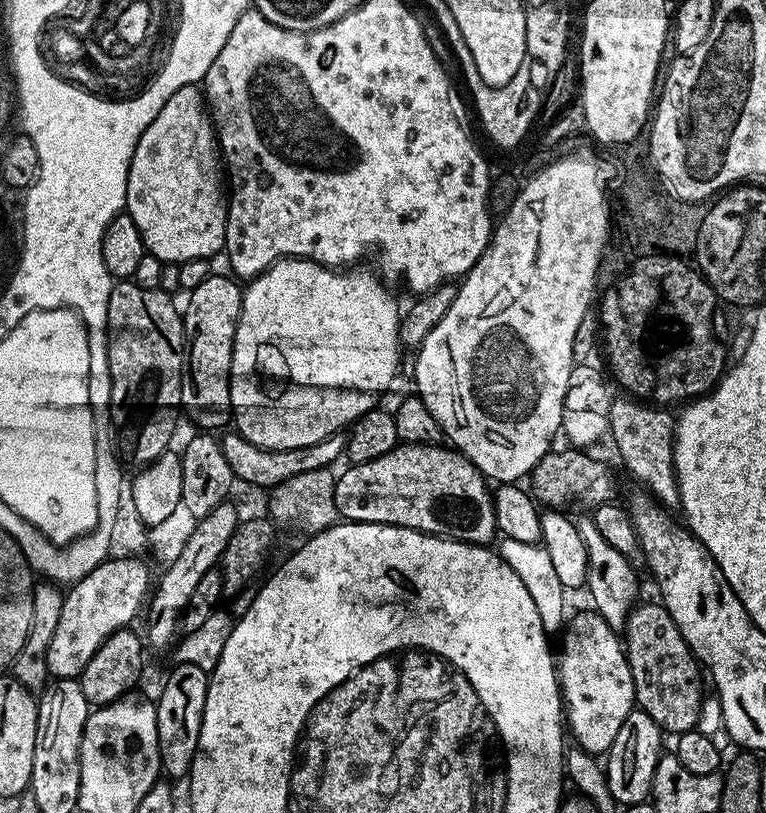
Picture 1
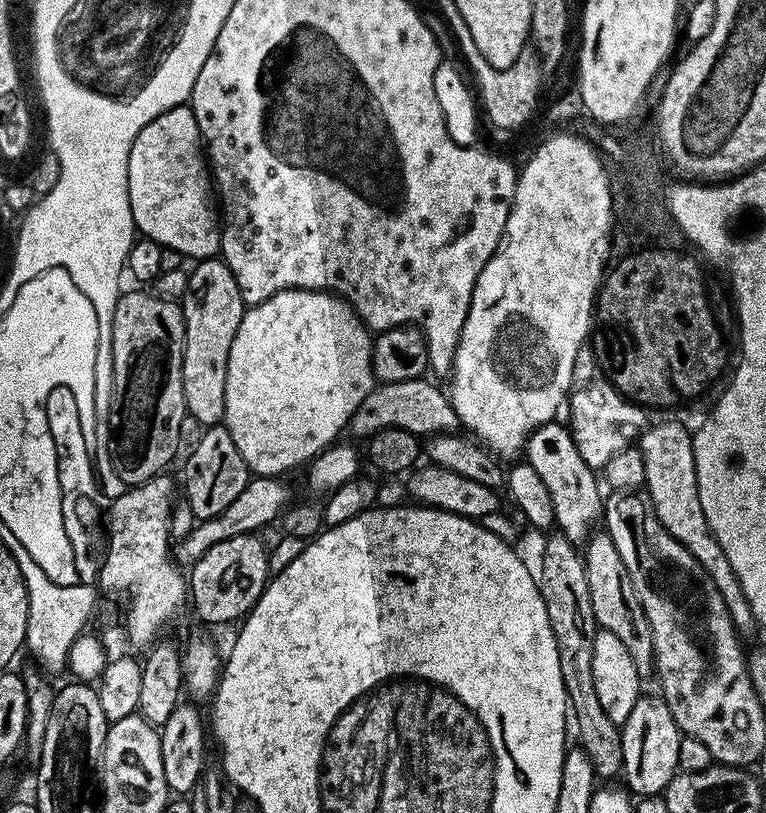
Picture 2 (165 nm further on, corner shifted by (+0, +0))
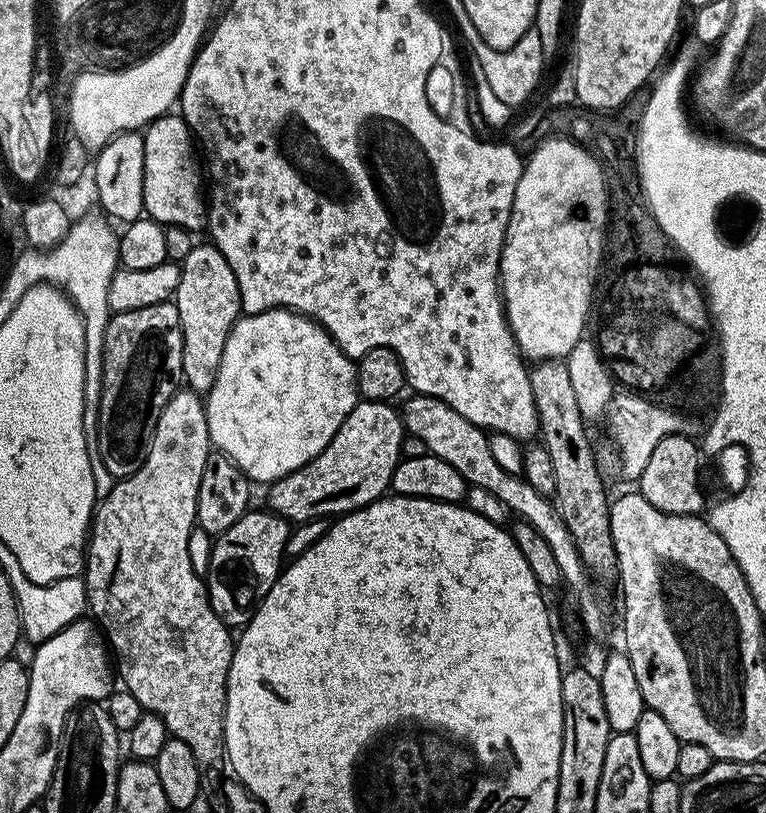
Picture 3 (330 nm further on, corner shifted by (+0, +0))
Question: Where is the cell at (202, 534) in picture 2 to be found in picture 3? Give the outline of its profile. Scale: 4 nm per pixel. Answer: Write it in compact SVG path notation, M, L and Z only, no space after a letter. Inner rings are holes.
M361 399L357 402L346 422L338 426L334 438L330 438L328 445L309 464L286 474L281 480L272 481L267 489L267 507L284 520L298 525L307 524L309 520L339 518L381 499L389 491L394 470L400 465L406 435L403 415L392 407L383 400Z

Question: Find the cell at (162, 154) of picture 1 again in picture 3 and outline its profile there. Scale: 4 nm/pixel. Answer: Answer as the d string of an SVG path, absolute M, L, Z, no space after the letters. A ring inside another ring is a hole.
M162 115L147 125L142 135L145 142L144 212L162 225L182 226L194 234L199 233L199 228L201 231L206 224L206 192L200 189L202 168L196 165L194 137L184 117Z

